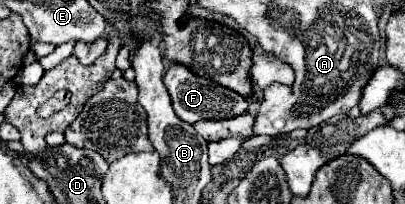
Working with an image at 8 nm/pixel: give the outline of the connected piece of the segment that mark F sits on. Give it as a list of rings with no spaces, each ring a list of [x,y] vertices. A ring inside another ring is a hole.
[[[173,64],[165,76],[163,76],[163,82],[171,94],[171,100],[173,100],[173,110],[175,114],[183,120],[183,122],[189,122],[189,124],[195,124],[199,120],[229,120],[229,118],[235,118],[235,116],[241,116],[241,114],[247,114],[247,108],[249,108],[249,100],[243,98],[241,94],[229,90],[229,88],[223,88],[219,84],[215,84],[213,80],[205,80],[205,78],[199,78],[195,76],[191,70],[187,70],[185,66],[177,66]]]

